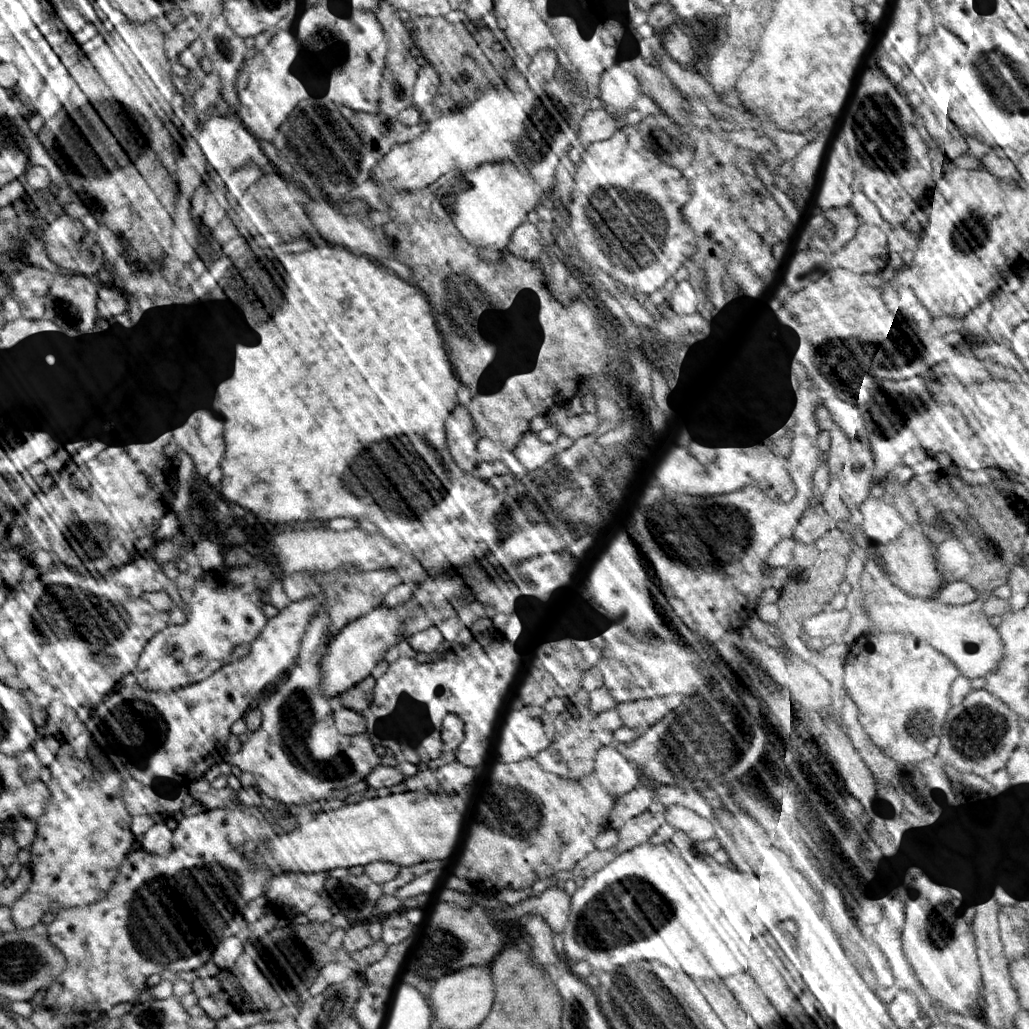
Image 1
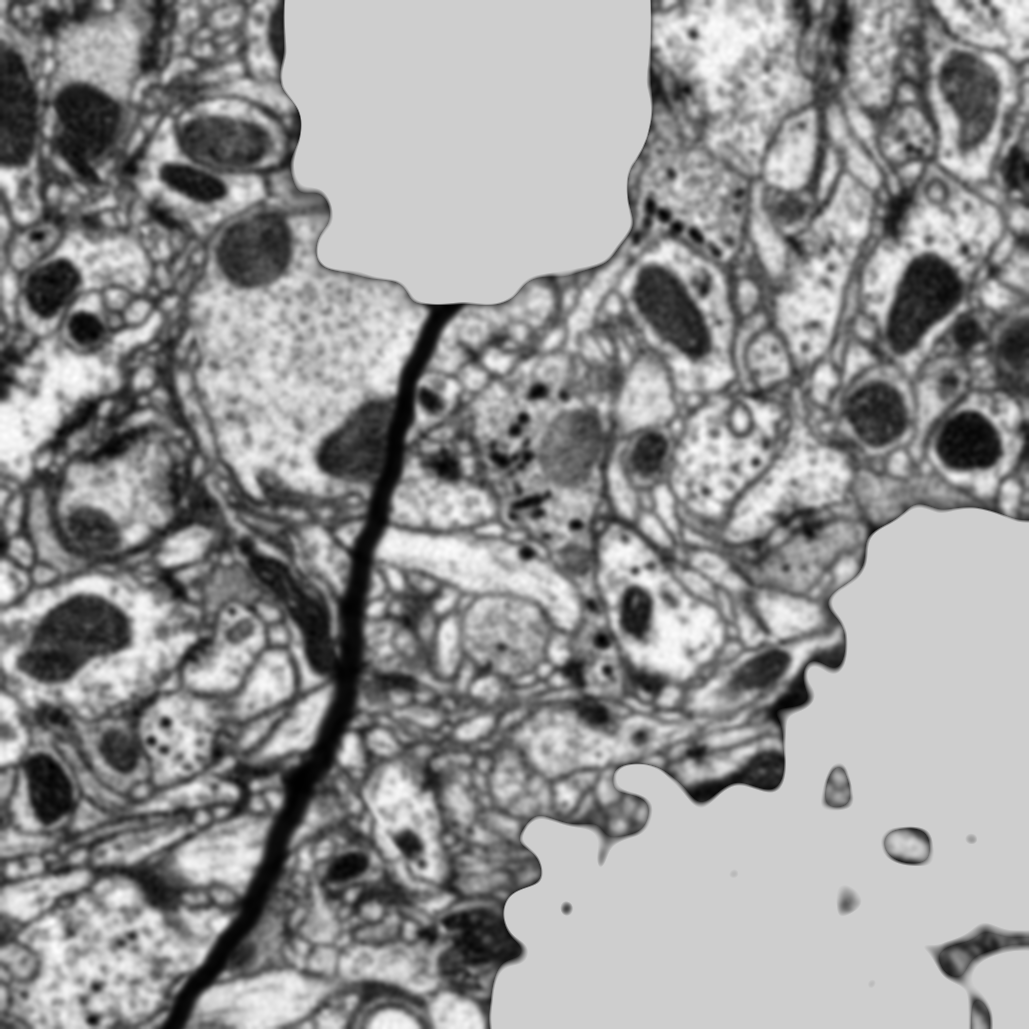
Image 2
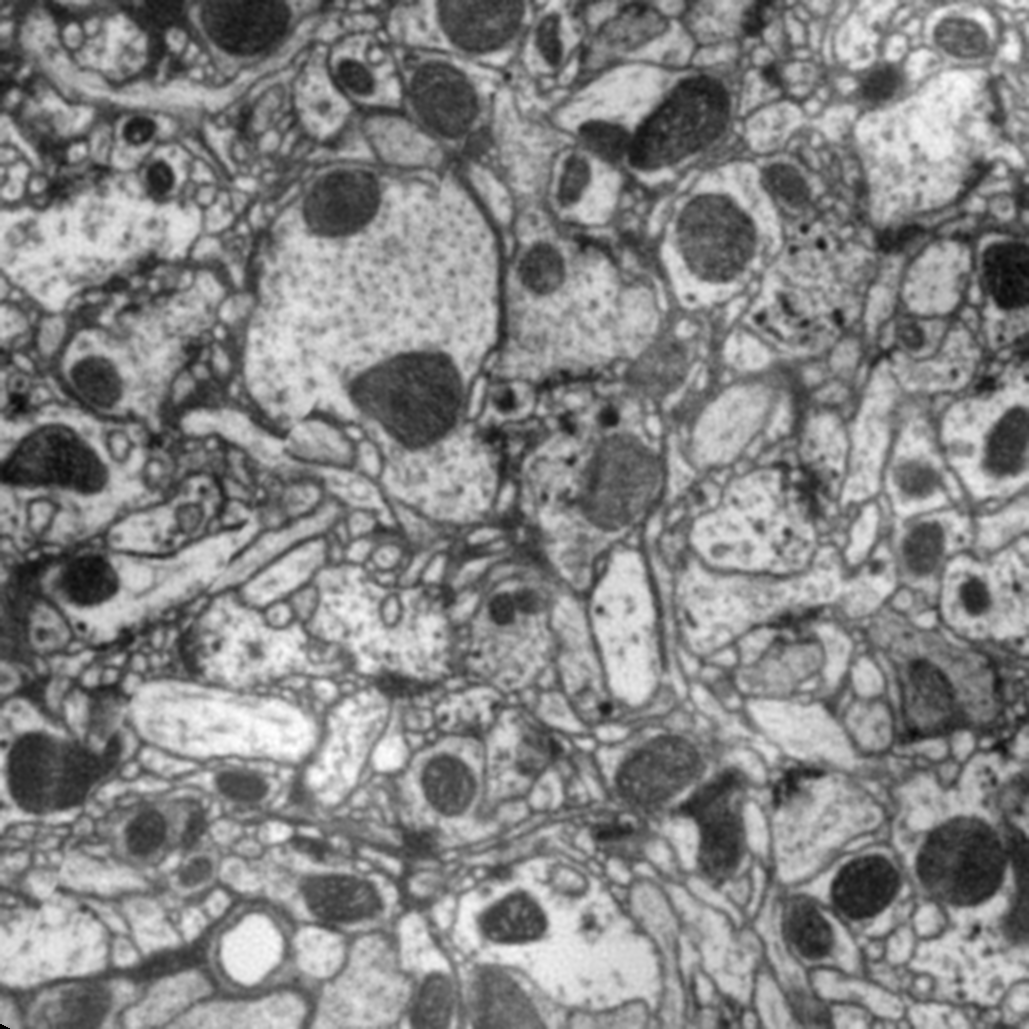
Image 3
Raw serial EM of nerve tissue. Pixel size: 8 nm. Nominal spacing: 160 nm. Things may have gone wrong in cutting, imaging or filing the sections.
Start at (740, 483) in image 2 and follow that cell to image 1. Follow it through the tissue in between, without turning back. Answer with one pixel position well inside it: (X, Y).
(748, 459)

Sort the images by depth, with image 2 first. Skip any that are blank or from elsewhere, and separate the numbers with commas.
2, 3, 1

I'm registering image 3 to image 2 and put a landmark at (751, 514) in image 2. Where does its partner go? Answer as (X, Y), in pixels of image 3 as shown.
(753, 603)

